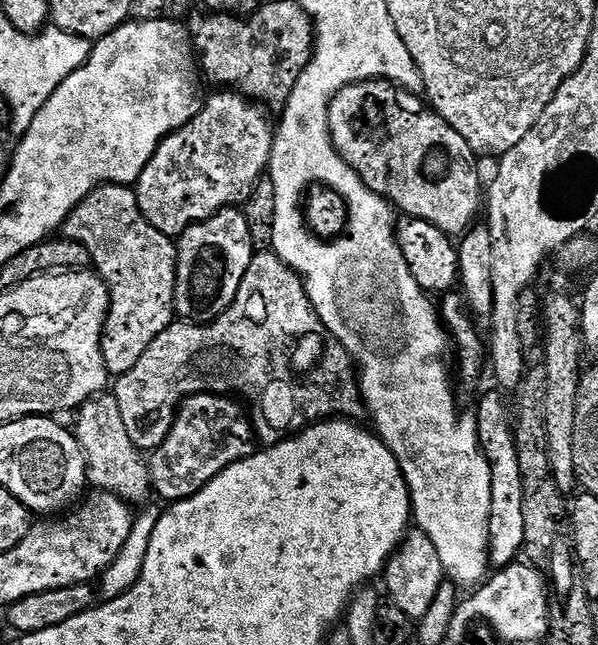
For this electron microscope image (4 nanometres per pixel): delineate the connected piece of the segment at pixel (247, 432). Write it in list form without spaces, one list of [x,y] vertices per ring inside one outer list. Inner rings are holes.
[[[199,392],[181,400],[172,416],[172,429],[147,461],[152,492],[161,501],[188,499],[201,492],[215,476],[222,474],[222,470],[252,455],[254,429],[251,419],[247,411],[241,405],[239,408],[232,399],[228,394]]]

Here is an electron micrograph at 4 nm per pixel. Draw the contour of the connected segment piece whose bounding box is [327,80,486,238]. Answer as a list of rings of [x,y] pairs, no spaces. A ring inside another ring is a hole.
[[[364,80],[362,83],[344,87],[335,95],[328,107],[327,122],[332,144],[338,150],[342,160],[363,178],[364,184],[372,191],[387,196],[387,199],[401,213],[405,212],[403,214],[405,217],[430,222],[430,226],[438,226],[438,230],[442,230],[447,236],[463,237],[464,233],[477,223],[476,215],[479,212],[481,215],[482,205],[486,200],[485,189],[482,186],[480,189],[480,168],[476,165],[478,163],[477,154],[470,146],[470,142],[466,142],[462,134],[458,134],[458,130],[454,130],[434,110],[426,108],[425,103],[422,100],[420,102],[418,100],[420,98],[415,93],[405,95],[406,106],[402,105],[399,94],[401,95],[399,89],[385,80]],[[366,121],[390,122],[391,138],[380,143],[370,138],[362,138]],[[438,151],[444,152],[445,158],[448,159],[448,169],[445,170],[444,176],[438,177],[437,180],[427,180],[420,173],[420,168],[426,156]]]

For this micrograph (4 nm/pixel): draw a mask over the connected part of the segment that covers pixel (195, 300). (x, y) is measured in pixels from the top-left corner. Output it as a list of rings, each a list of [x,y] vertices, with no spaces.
[[[239,207],[223,208],[218,214],[190,226],[180,237],[176,246],[176,289],[174,290],[174,312],[181,321],[190,324],[209,324],[222,315],[234,302],[242,278],[254,255],[250,238],[250,226]]]

